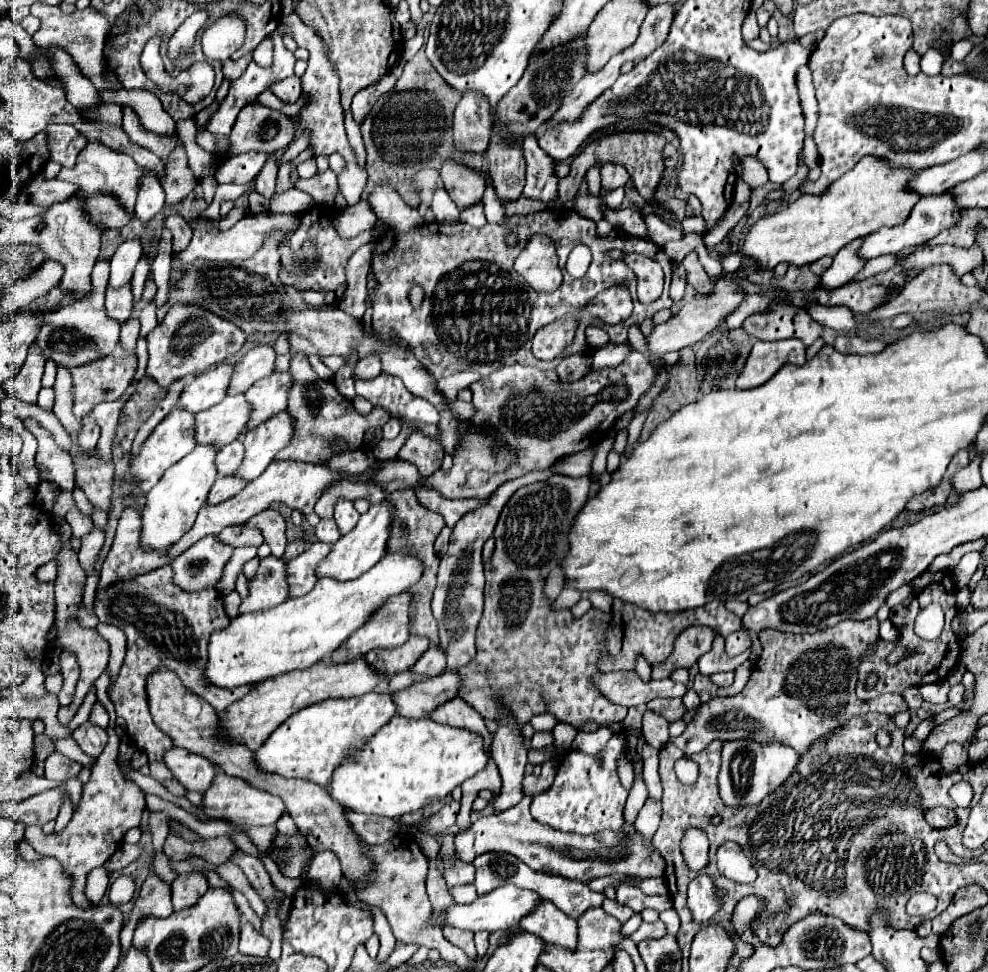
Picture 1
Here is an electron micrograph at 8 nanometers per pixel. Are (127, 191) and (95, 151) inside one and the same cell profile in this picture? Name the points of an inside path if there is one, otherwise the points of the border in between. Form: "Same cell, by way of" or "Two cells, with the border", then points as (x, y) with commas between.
Same cell, by way of (119, 189)

